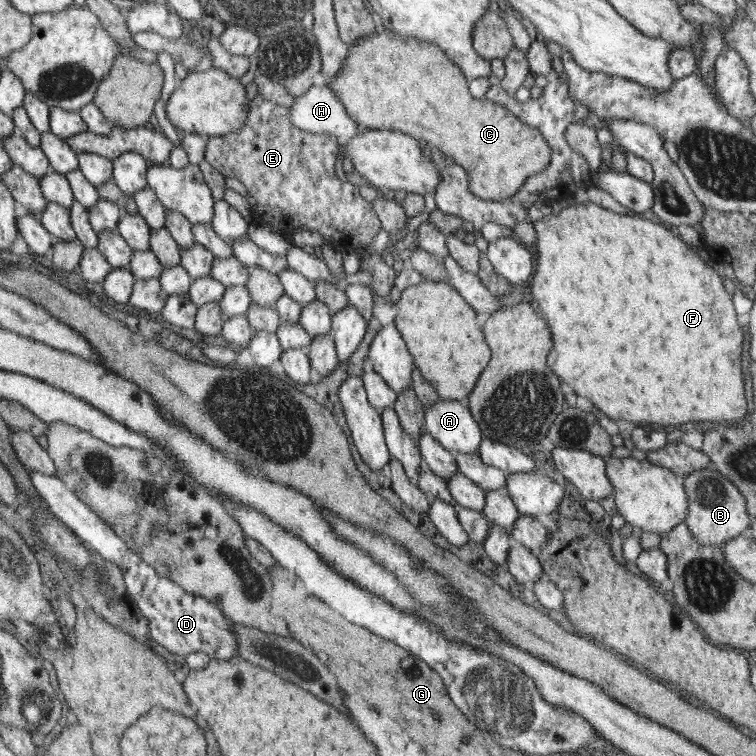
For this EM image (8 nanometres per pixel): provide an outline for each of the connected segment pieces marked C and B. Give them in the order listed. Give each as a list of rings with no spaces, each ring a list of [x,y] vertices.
[[[386,29],[381,34],[374,33],[370,37],[364,37],[360,41],[356,41],[354,45],[348,48],[348,57],[345,59],[342,70],[328,81],[328,86],[339,96],[343,101],[348,114],[358,123],[368,129],[380,130],[386,129],[389,131],[396,131],[406,133],[416,137],[421,143],[432,144],[441,150],[446,156],[450,155],[456,163],[462,165],[468,173],[470,179],[470,192],[474,193],[481,199],[500,200],[510,199],[512,195],[518,193],[518,190],[527,183],[527,179],[540,172],[542,172],[551,162],[551,145],[543,136],[539,129],[527,125],[522,119],[517,117],[511,108],[506,108],[500,103],[489,101],[485,96],[479,99],[474,98],[468,91],[469,80],[464,76],[460,70],[459,65],[444,54],[443,50],[438,49],[436,45],[424,43],[422,41],[409,41],[406,36],[398,35],[393,30]]]
[[[694,471],[681,477],[688,493],[688,514],[684,524],[702,545],[722,546],[750,528],[752,518],[747,512],[746,500],[740,489],[720,471]]]

